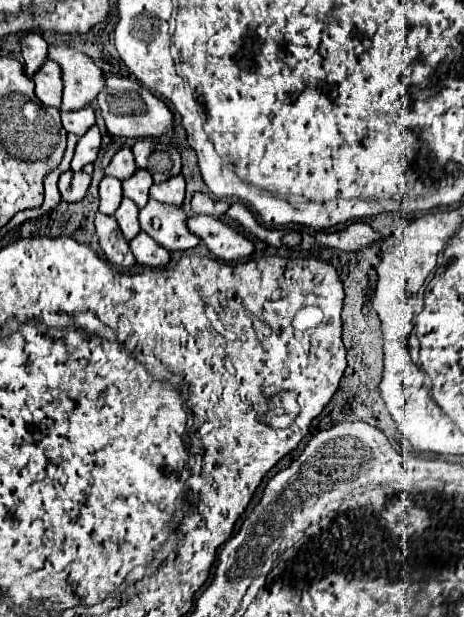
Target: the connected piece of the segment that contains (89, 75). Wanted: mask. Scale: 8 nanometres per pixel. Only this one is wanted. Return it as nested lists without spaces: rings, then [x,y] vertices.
[[[50,46],[48,50],[48,60],[58,62],[62,70],[62,80],[64,80],[64,98],[60,110],[78,110],[84,108],[86,104],[96,100],[96,94],[104,88],[104,72],[82,52],[66,46]]]

